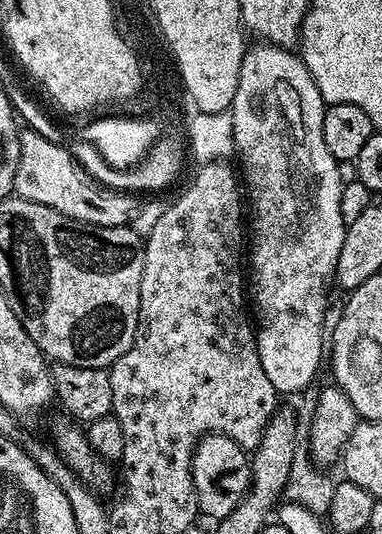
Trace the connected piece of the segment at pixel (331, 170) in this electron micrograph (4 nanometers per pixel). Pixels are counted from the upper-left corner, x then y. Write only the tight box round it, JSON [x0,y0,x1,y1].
[229,41,347,396]

